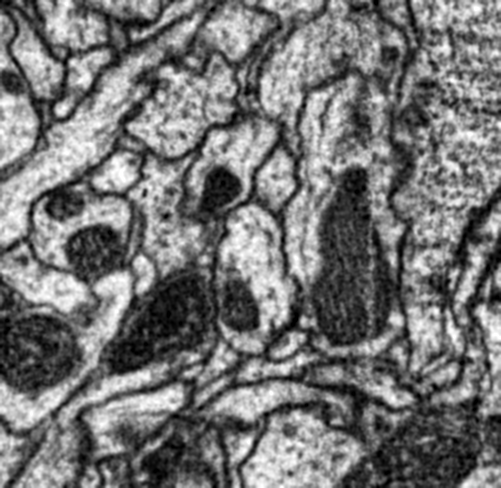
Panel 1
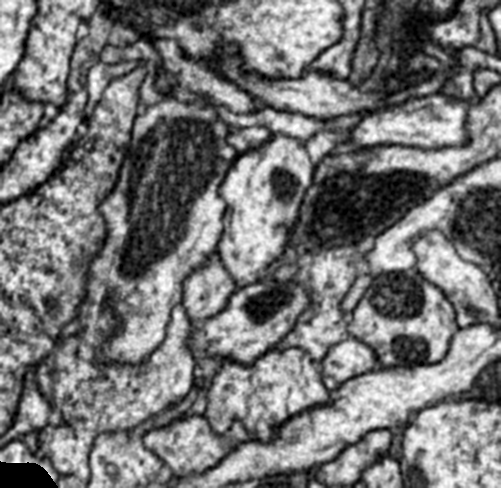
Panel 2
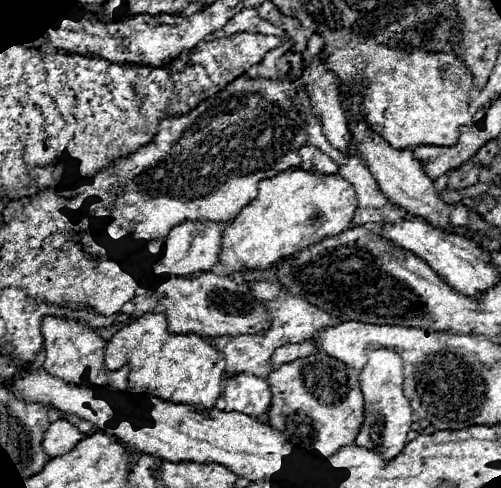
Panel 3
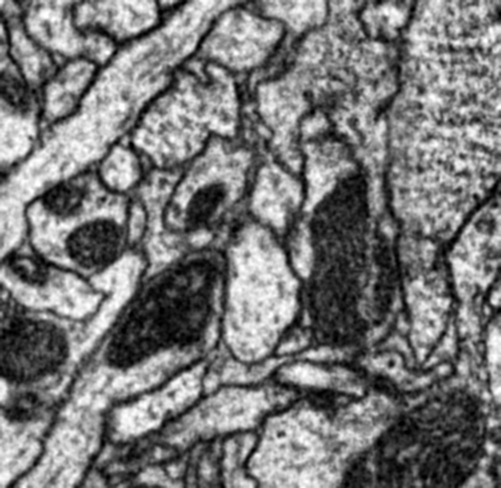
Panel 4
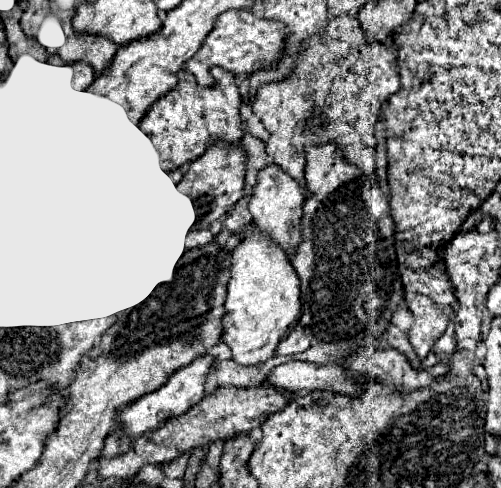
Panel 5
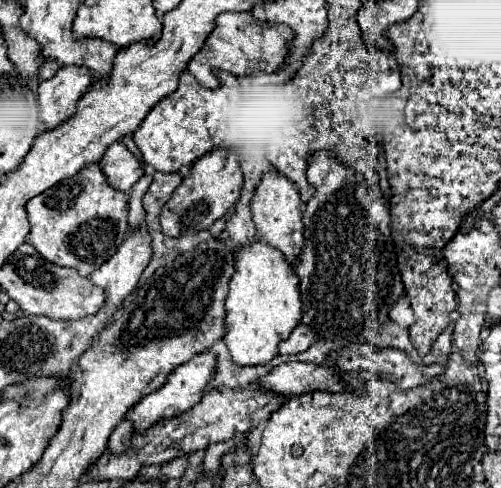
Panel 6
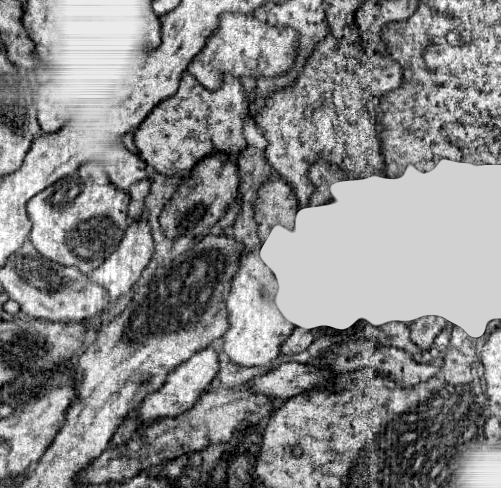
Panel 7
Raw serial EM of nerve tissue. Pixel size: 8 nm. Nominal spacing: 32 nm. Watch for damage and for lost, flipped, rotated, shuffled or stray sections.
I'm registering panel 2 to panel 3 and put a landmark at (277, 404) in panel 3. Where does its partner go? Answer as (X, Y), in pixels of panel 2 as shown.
(375, 348)

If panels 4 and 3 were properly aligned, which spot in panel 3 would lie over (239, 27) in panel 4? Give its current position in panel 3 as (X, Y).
(65, 357)

